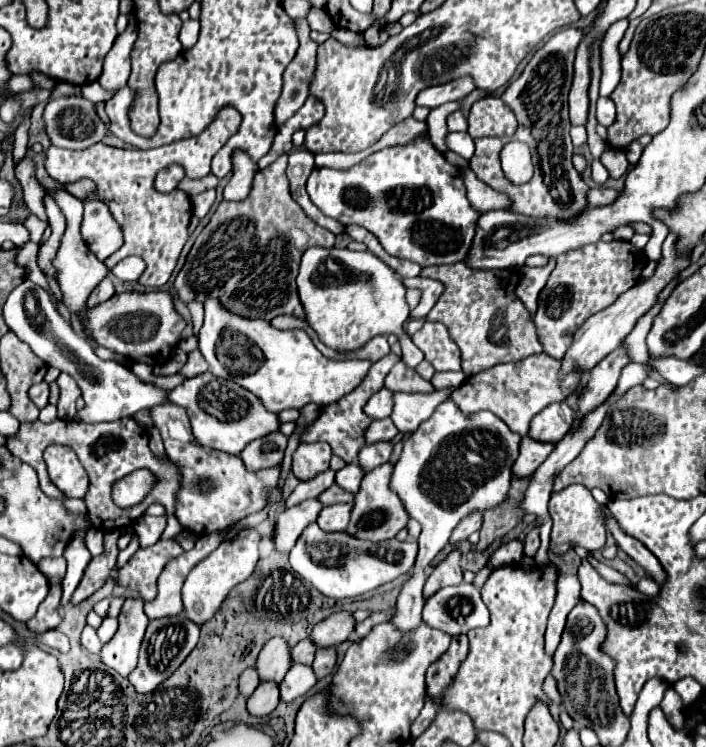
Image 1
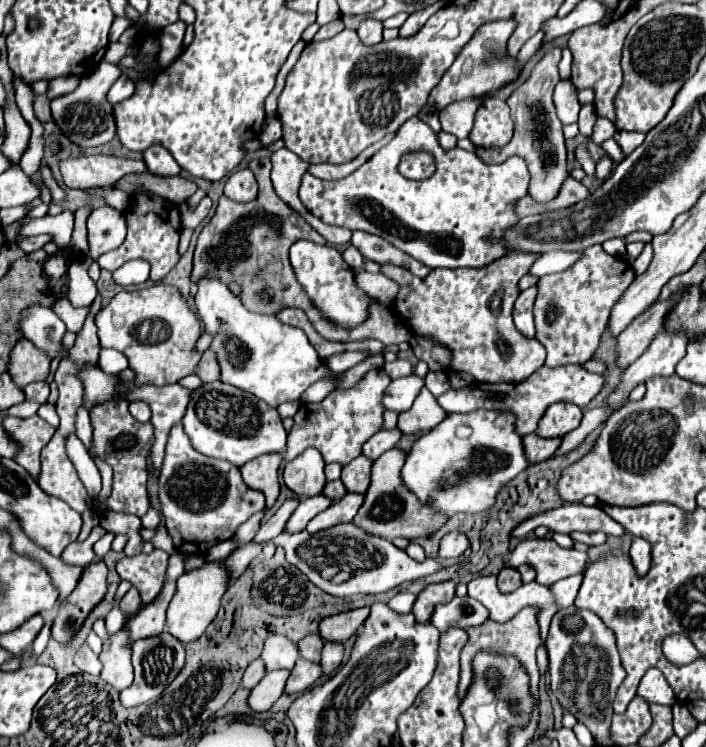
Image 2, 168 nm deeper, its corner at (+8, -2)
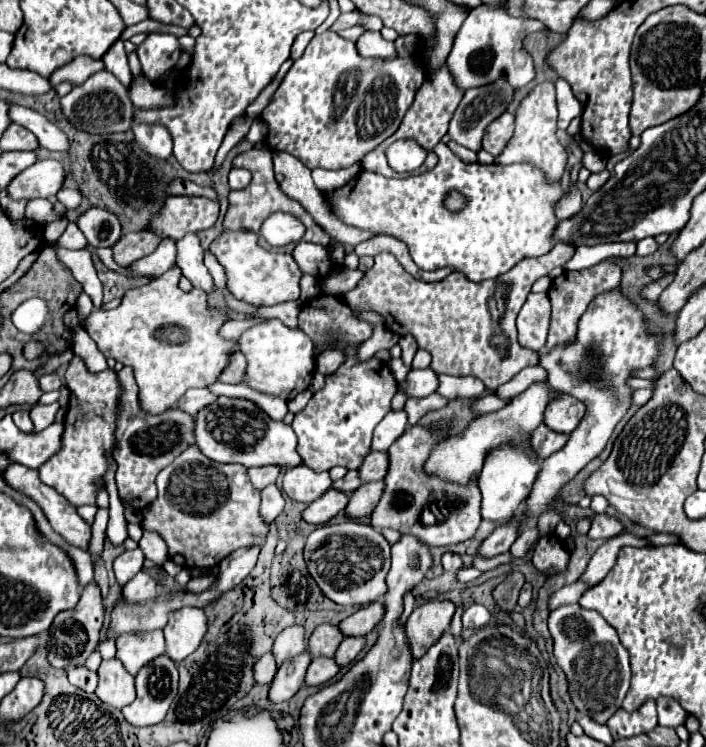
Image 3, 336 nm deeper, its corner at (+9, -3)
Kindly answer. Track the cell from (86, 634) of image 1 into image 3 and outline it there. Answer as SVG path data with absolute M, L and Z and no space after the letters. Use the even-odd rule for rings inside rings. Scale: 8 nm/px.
M71 668L71 672L67 672L67 678L75 688L79 688L87 694L95 692L95 684L97 684L95 672L89 672L87 668Z

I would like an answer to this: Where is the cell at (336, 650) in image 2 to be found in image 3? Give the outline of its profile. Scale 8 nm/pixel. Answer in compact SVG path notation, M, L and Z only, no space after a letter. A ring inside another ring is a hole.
M347 636L343 640L343 644L339 646L339 652L335 654L337 664L341 664L341 666L351 664L359 656L359 652L365 648L365 644L367 644L365 638L351 638L351 636Z

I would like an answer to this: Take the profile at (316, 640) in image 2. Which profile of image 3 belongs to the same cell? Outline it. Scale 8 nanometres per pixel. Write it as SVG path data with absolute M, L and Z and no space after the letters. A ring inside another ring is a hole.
M321 624L309 638L309 652L311 656L335 656L343 638L345 634L339 630L339 626Z

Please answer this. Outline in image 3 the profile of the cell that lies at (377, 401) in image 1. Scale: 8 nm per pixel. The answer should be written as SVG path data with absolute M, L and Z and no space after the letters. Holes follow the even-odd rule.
M423 368L423 370L411 370L407 380L401 384L401 388L407 392L407 396L415 398L425 398L431 392L435 392L439 386L439 376L433 368Z

